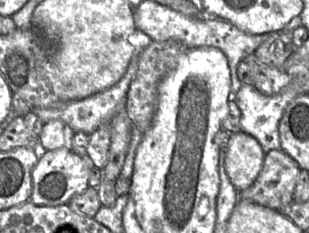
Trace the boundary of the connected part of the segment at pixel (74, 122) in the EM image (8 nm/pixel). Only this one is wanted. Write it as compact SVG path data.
M137 29L135 31L134 35L131 37L131 43L134 46L134 53L128 65L127 71L115 85L108 88L107 90L96 93L79 101L66 101L67 104L63 108L34 107L32 110L37 116L39 116L39 118L42 119L44 123L53 119L61 120L68 124L74 130L74 132L83 132L87 135L94 132L102 125L110 124L115 114L123 109L123 104L125 104L127 91L130 87L131 81L134 79L138 70L140 57L143 51L152 42L154 41L141 30Z

